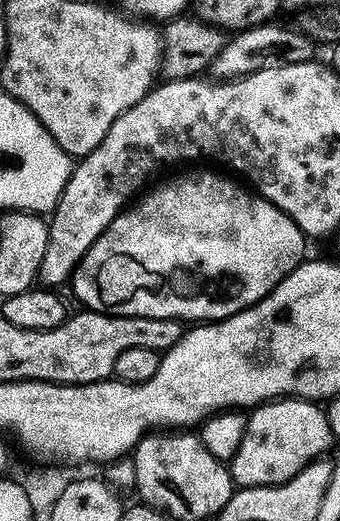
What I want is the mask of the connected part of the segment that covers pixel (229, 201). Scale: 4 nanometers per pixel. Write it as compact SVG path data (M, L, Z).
M204 170L208 171L196 171L193 175L184 175L181 179L172 179L169 183L162 184L157 191L149 190L135 206L125 210L109 225L106 233L102 233L93 242L96 244L85 255L83 252L75 274L70 280L70 288L72 287L73 293L88 306L85 308L89 312L107 313L126 319L179 319L181 321L196 319L192 321L199 321L201 324L219 323L222 319L229 319L254 305L258 305L287 275L294 273L297 267L305 262L304 243L306 244L306 237L301 233L290 216L282 213L273 203L268 203L251 190L248 190L249 192L243 191L239 187L239 185L241 186L239 182L236 182L237 184L231 183L230 180L223 179L220 175L215 175L212 172L215 170Z

